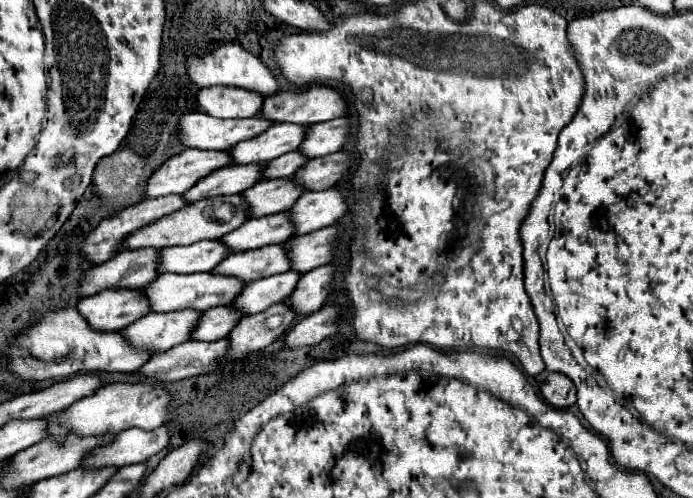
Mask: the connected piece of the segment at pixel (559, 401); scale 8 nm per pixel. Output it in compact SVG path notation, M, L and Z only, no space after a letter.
M542 371L536 375L536 383L540 387L542 397L556 409L566 409L576 403L576 387L568 377L560 373L548 373Z

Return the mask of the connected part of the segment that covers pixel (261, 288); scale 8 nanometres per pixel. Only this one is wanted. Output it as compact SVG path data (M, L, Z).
M286 271L280 275L272 275L272 277L264 277L264 279L246 283L244 291L232 303L232 307L242 311L244 315L260 313L260 311L268 309L270 305L282 303L284 299L288 299L294 293L298 281L300 281L298 273Z

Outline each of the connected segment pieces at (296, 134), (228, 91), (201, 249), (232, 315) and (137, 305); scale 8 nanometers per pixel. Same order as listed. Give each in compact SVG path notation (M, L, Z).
M272 125L262 135L242 141L230 149L234 163L264 163L272 157L280 157L290 151L298 151L304 135L308 135L308 125Z
M228 85L204 87L198 91L198 105L212 117L254 117L260 113L264 99L260 93L248 93L248 89L236 89Z
M198 241L186 247L164 247L160 251L160 273L212 271L230 249L220 241Z
M212 307L202 313L198 327L192 331L192 339L198 341L218 341L226 339L228 329L236 325L236 321L242 321L242 313L236 313L236 309L228 307Z
M104 289L80 299L78 311L98 331L120 331L150 313L144 289Z

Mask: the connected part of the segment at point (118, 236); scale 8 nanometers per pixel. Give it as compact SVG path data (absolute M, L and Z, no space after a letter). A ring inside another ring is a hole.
M164 195L164 197L154 197L154 199L146 199L142 201L140 205L132 205L116 215L112 215L110 219L104 219L84 241L82 245L82 253L92 261L92 263L104 263L108 261L112 255L116 255L120 251L120 245L126 241L126 237L130 237L132 233L136 233L138 229L162 219L164 215L170 215L170 213L176 213L180 211L182 207L186 207L188 201L184 201L182 195Z

